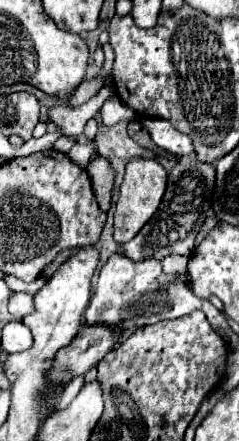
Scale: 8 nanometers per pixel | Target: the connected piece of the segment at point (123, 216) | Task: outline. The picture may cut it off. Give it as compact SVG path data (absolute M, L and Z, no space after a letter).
M135 157L127 163L125 179L119 187L119 199L115 205L113 237L117 243L135 237L135 233L139 233L139 229L153 217L163 199L165 187L167 187L167 171L157 161Z

